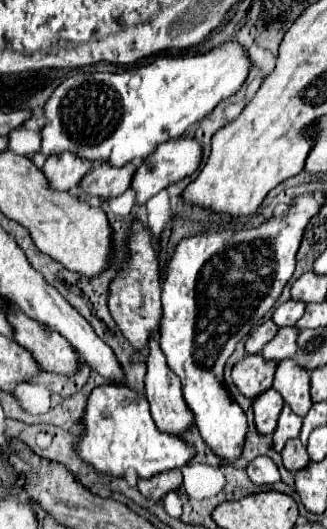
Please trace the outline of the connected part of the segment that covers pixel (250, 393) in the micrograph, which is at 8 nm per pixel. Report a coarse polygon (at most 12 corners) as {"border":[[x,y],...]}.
{"border":[[244,355],[232,379],[246,397],[272,387],[276,361]]}

